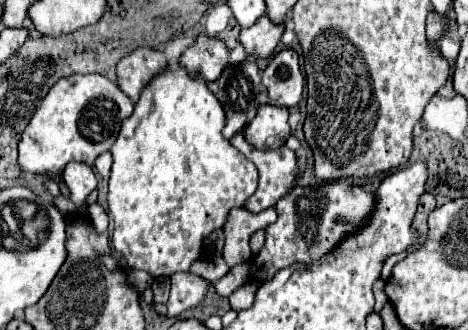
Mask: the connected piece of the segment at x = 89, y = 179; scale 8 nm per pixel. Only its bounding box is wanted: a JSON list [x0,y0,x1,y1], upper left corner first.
[67,162,97,210]

